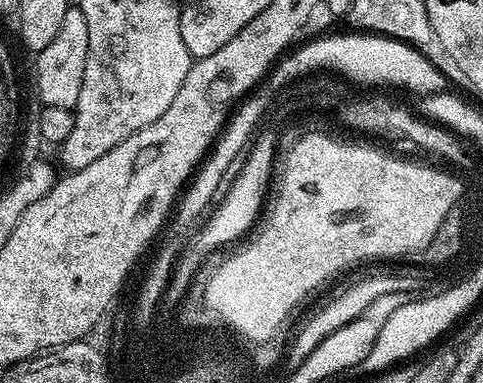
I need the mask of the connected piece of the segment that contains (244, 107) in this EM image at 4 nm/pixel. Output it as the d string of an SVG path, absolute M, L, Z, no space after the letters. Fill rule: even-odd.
M347 33L314 40L300 47L296 52L291 51L288 55L285 55L275 65L276 76L268 74L264 82L265 85L259 87L253 95L245 99L235 109L235 112L227 121L225 128L213 143L210 152L207 153L203 162L199 165L192 181L185 189L185 193L187 194L202 194L202 196L196 198L198 204L186 204L186 206L182 206L184 214L186 212L188 212L188 216L192 212L196 214L206 204L208 196L224 184L228 162L232 160L232 156L236 154L236 150L240 150L240 146L242 146L248 130L252 128L252 124L256 122L256 118L260 116L260 112L266 108L266 104L270 102L270 98L279 91L288 90L292 93L292 96L302 96L302 94L306 96L306 92L304 92L306 90L306 82L310 80L310 74L318 66L342 68L342 72L346 72L346 74L350 74L354 78L360 78L360 70L398 70L398 82L406 84L406 89L409 93L416 92L420 95L442 92L447 89L448 81L446 76L440 74L439 68L431 63L422 52L415 50L409 44L390 37L379 36L375 33Z

